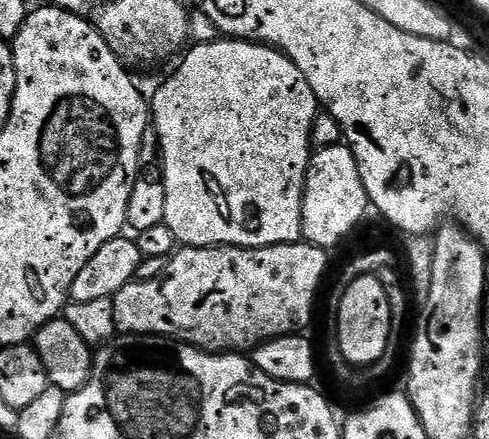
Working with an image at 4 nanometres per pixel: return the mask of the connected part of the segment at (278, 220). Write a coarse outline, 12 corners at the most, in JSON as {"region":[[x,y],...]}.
{"region":[[276,47],[151,95],[187,247],[302,242],[319,104]]}

